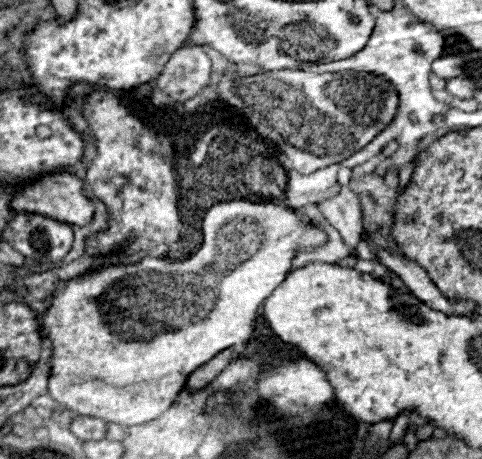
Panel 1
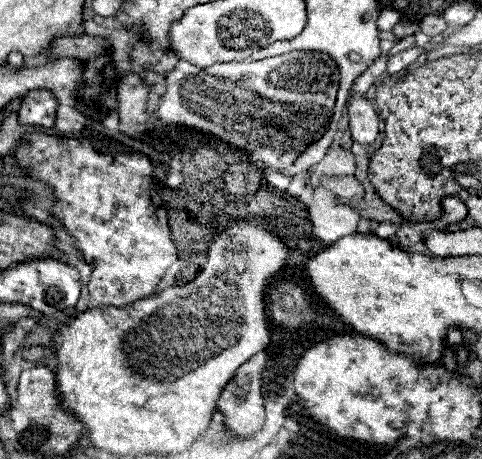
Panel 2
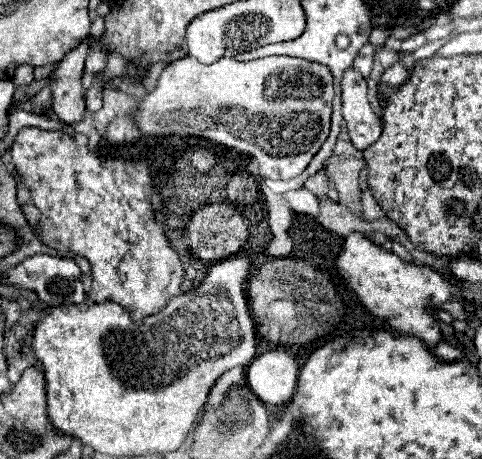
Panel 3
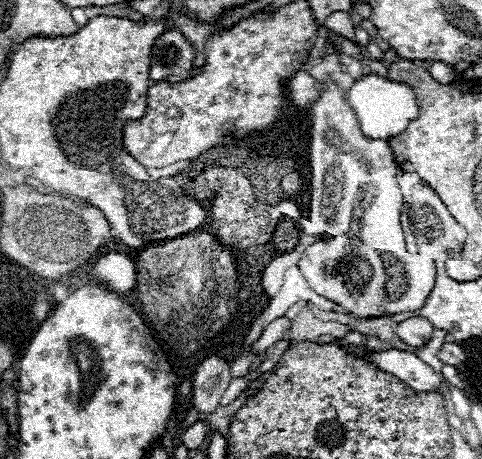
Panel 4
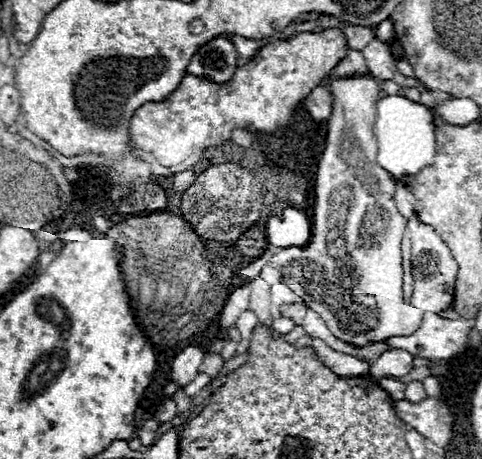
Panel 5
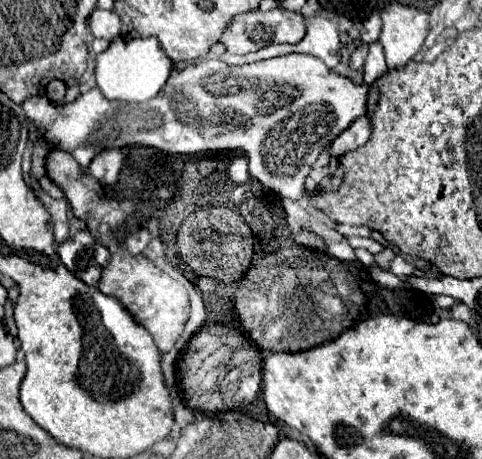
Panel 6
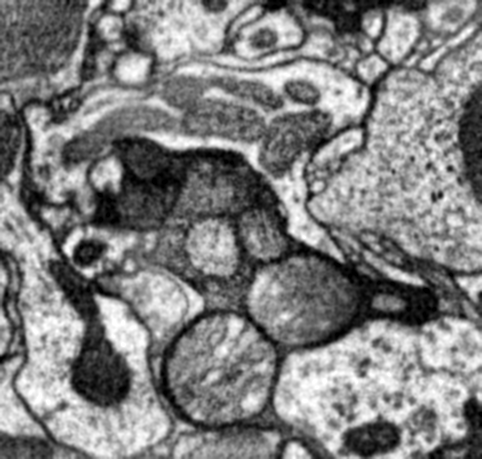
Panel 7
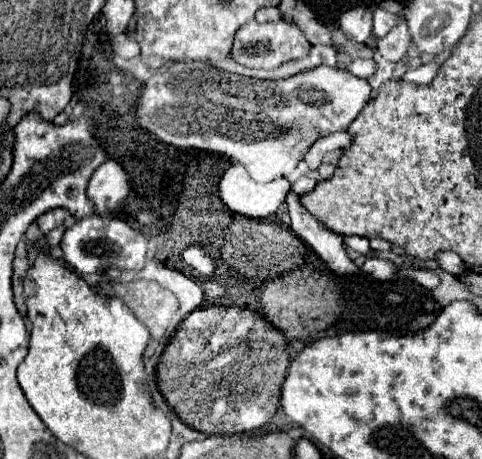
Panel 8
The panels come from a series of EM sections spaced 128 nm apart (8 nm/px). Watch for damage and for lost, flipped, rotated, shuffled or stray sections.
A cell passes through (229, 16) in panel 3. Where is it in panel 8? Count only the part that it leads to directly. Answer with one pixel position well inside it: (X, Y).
(258, 45)

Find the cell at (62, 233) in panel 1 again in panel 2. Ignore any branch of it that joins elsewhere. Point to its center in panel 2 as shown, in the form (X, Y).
(46, 285)

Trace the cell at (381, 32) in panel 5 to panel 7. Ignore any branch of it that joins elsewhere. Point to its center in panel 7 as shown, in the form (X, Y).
(275, 119)

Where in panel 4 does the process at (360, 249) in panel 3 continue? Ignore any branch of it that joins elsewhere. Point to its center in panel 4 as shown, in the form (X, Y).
(277, 328)

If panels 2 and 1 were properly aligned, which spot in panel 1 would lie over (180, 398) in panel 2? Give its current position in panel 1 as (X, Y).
(133, 373)

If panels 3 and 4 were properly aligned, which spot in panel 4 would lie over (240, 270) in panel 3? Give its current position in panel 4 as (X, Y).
(214, 234)

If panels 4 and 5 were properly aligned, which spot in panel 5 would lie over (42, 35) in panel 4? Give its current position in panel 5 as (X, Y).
(82, 5)

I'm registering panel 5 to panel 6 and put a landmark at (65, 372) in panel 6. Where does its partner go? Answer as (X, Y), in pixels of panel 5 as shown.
(109, 36)

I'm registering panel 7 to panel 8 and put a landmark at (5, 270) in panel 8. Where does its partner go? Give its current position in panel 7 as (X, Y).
(5, 270)

